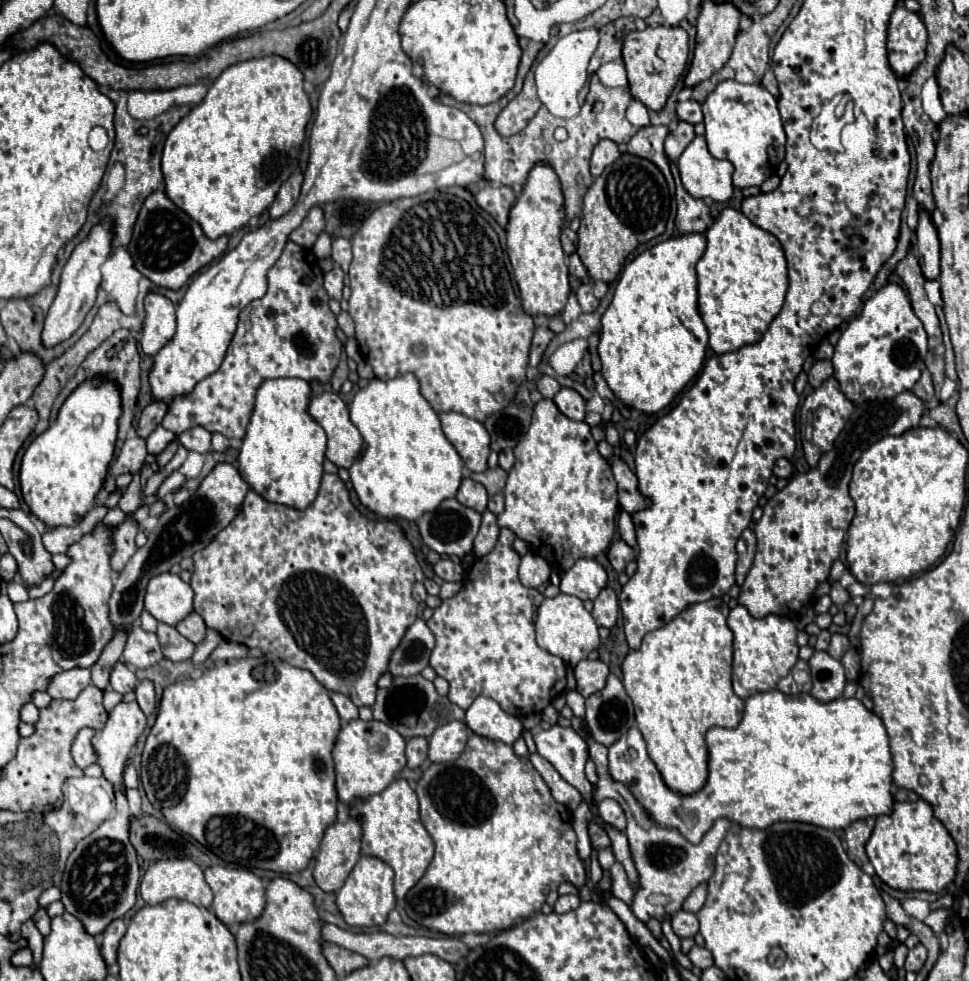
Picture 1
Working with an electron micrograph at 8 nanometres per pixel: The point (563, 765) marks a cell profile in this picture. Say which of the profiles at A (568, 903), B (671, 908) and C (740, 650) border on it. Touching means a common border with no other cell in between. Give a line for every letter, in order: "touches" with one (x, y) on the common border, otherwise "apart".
A: apart
B: touches (592, 795)
C: apart

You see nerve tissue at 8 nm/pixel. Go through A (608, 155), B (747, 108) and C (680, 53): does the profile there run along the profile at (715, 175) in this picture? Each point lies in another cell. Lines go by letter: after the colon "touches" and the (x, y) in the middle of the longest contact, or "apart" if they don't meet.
A: apart
B: touches (720, 159)
C: apart

